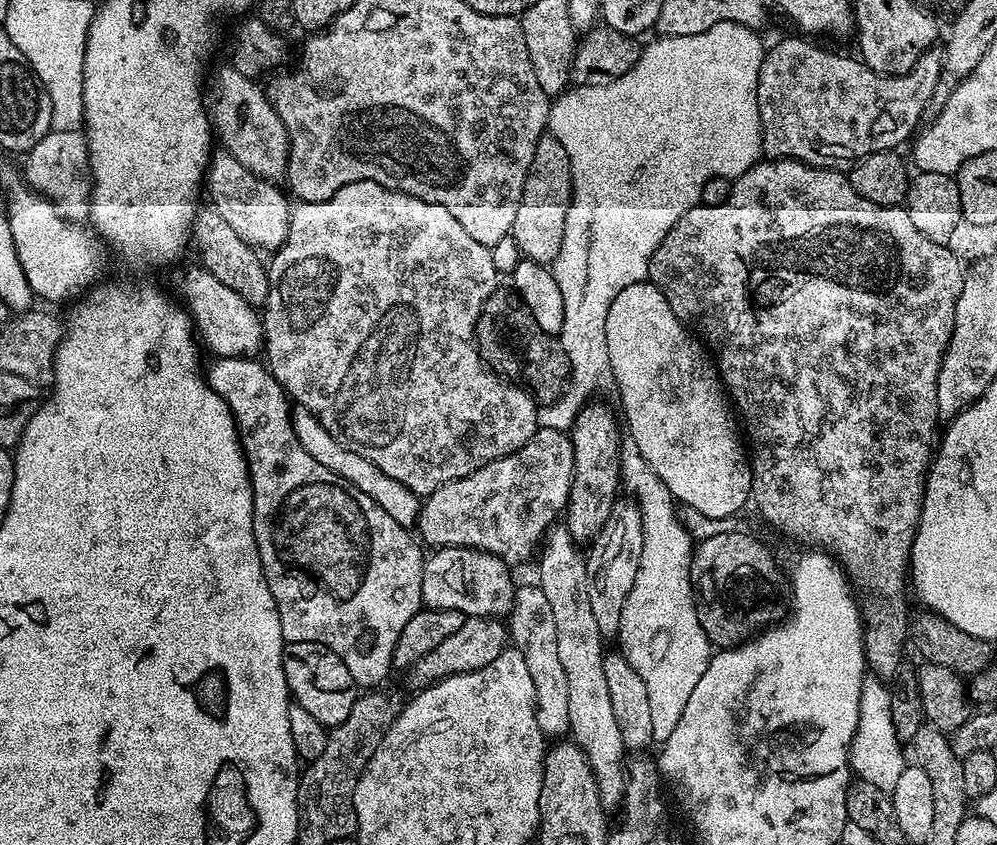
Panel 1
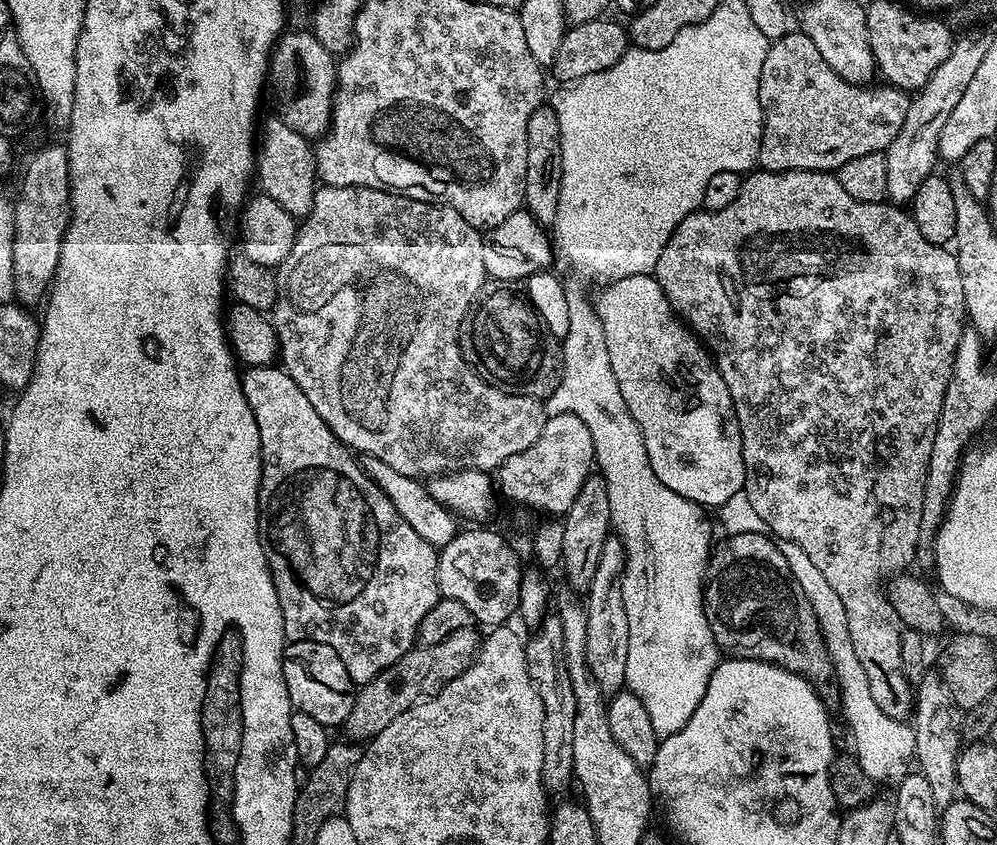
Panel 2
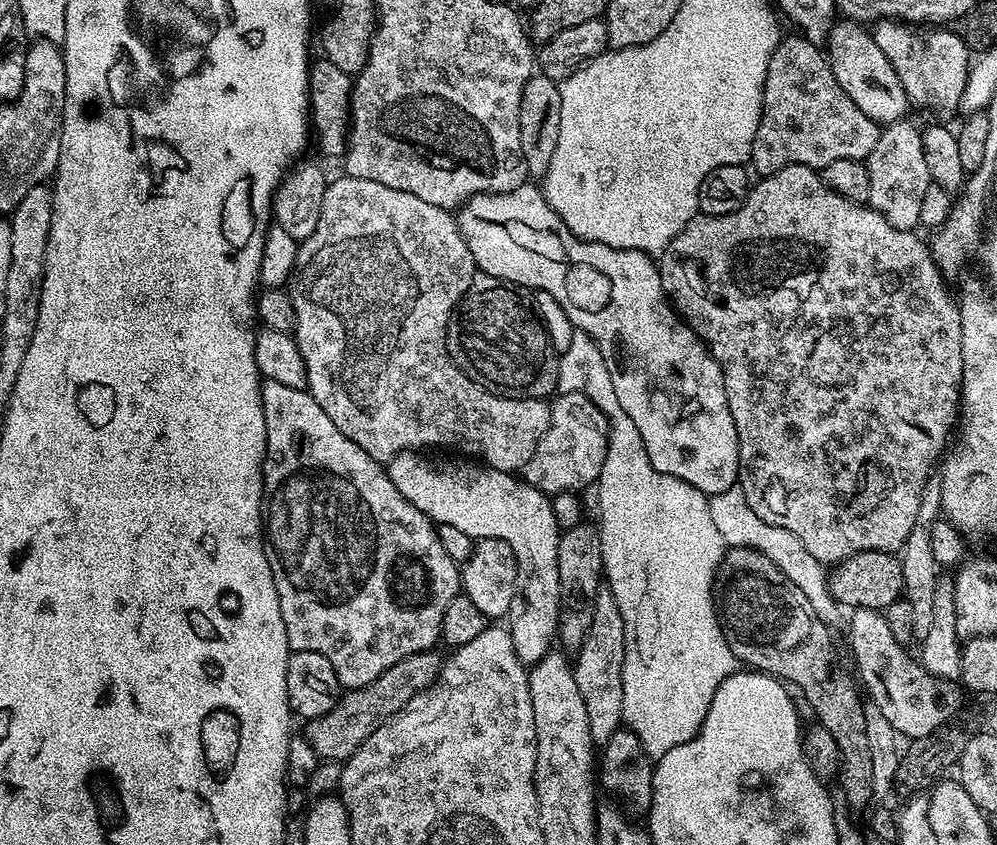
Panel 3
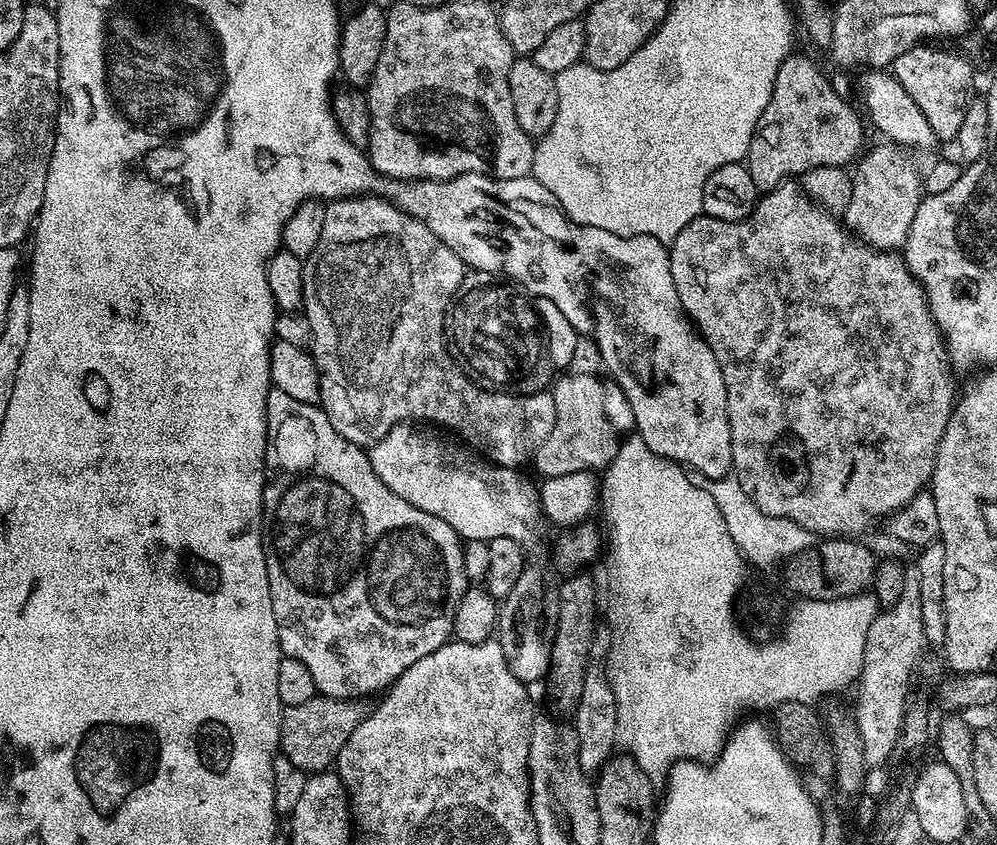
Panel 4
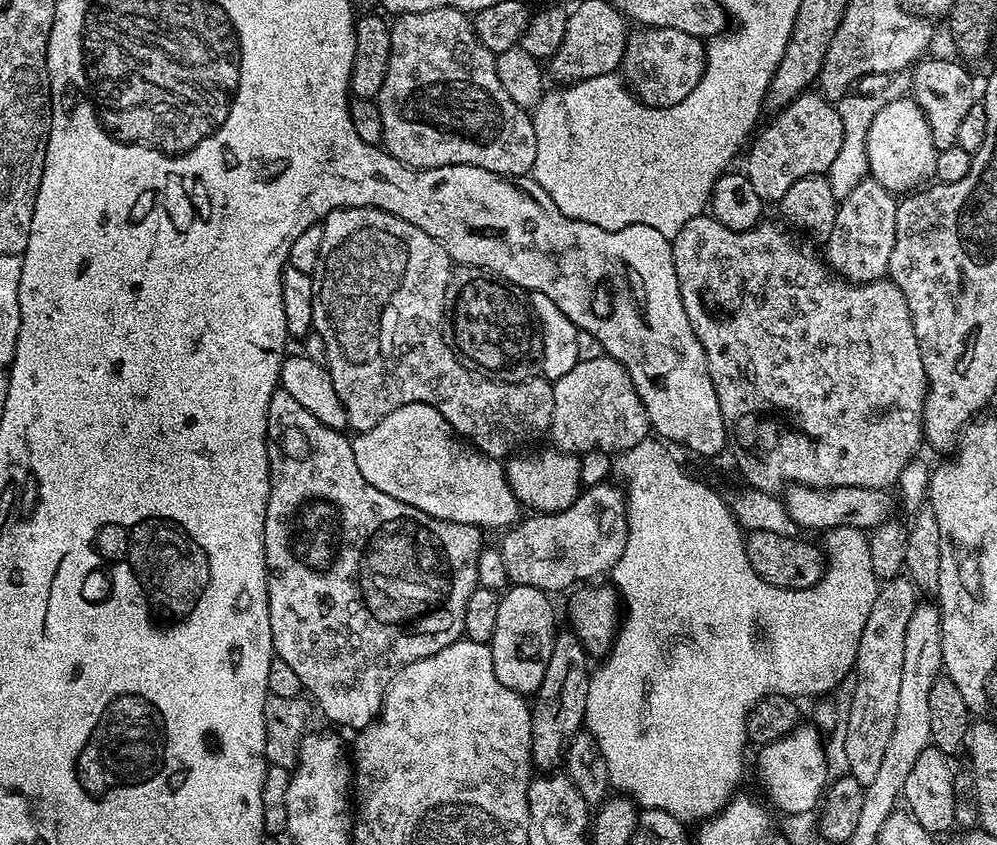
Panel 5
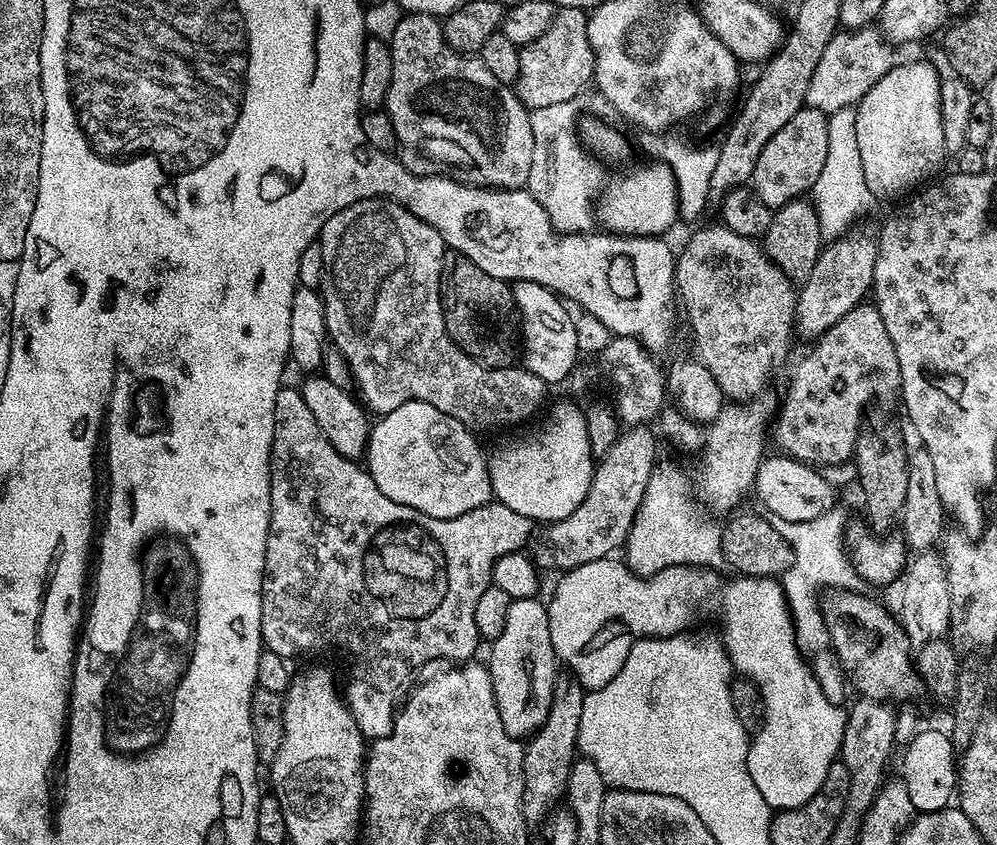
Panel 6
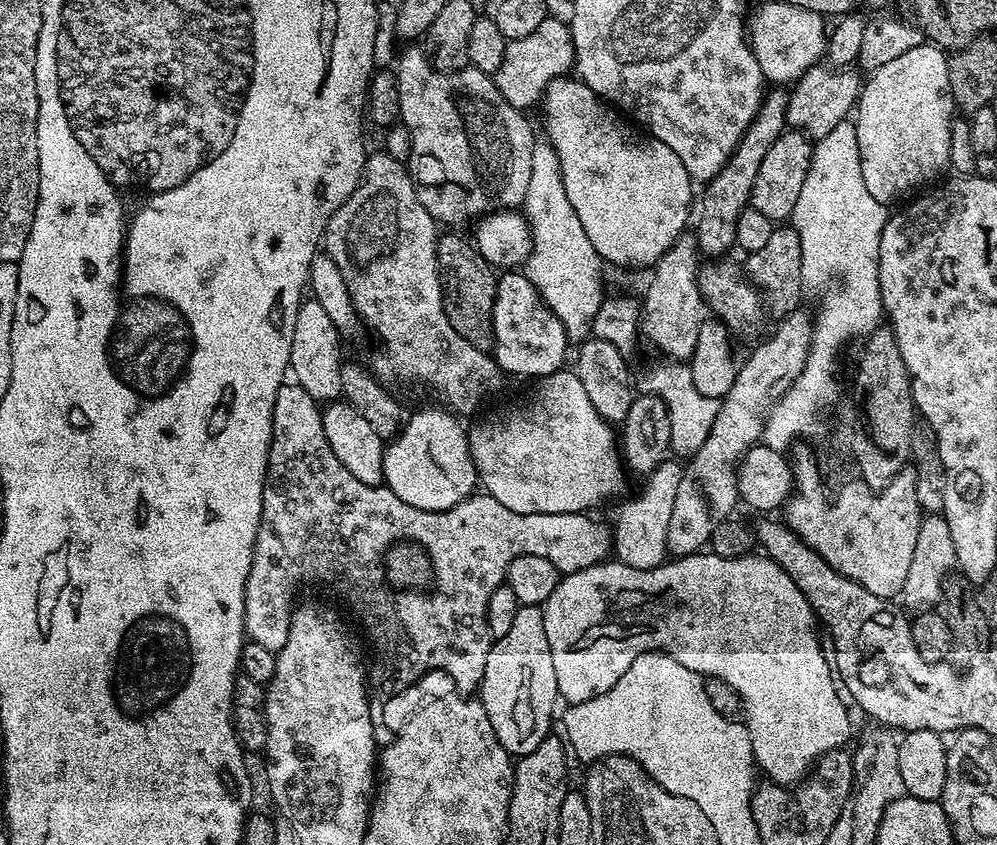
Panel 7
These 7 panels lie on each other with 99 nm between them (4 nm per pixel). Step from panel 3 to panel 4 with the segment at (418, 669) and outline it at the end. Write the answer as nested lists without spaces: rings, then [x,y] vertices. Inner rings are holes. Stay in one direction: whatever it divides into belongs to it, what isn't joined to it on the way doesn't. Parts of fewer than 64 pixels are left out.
[[[315,694],[301,705],[285,707],[280,718],[280,752],[309,774],[331,769],[350,734],[364,720],[366,708],[362,705],[354,700],[335,700]]]

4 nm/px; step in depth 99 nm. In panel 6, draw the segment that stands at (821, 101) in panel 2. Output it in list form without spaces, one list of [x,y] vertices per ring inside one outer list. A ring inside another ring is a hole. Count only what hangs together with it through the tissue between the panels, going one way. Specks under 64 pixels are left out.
[[[807,106],[800,108],[798,114],[794,114],[794,118],[790,118],[790,122],[762,146],[758,166],[754,166],[750,181],[752,191],[774,210],[786,206],[791,200],[801,199],[811,193],[814,182],[818,182],[818,174],[822,174],[822,166],[826,163],[826,150],[832,147],[834,136],[826,113]]]

